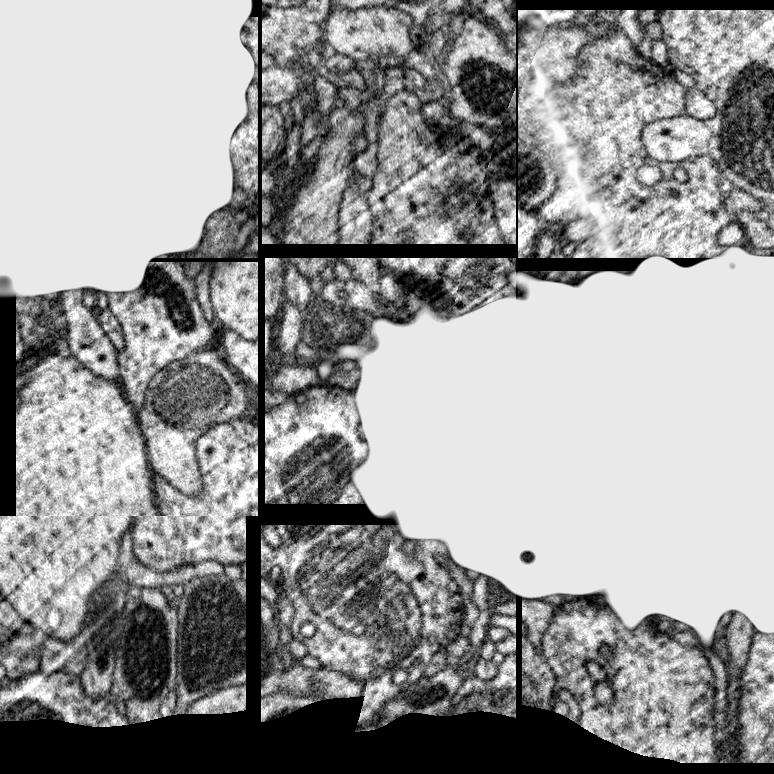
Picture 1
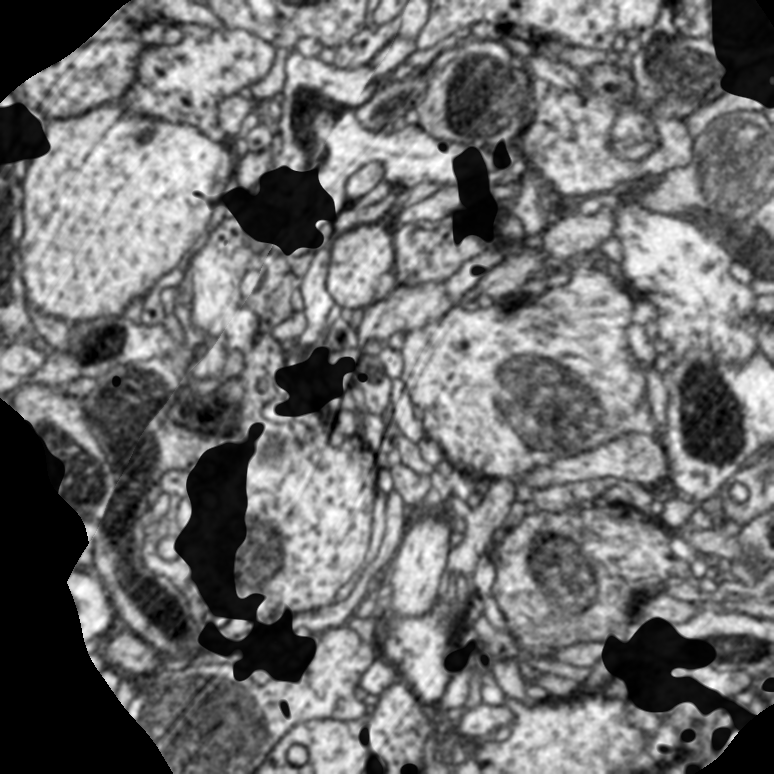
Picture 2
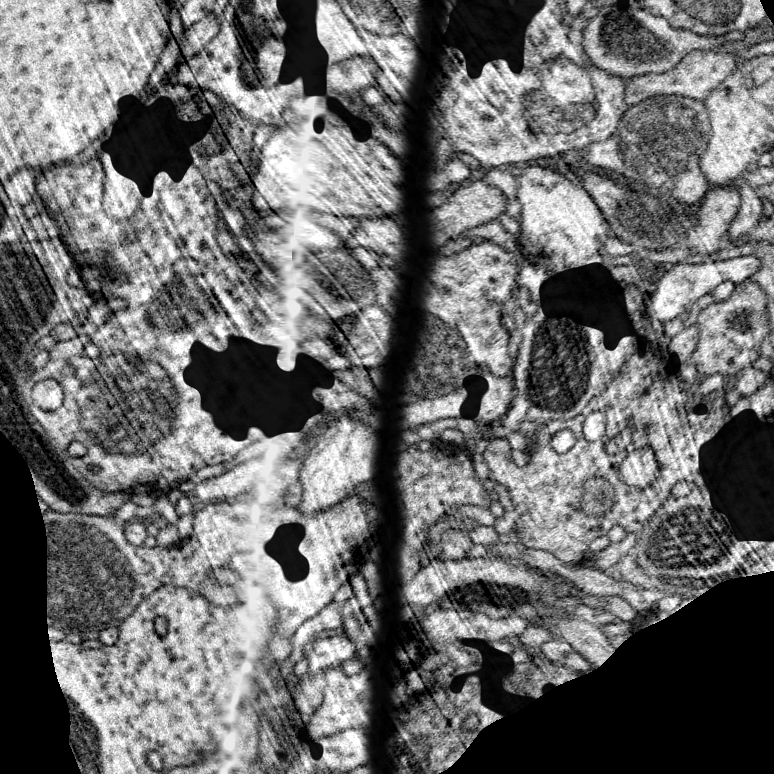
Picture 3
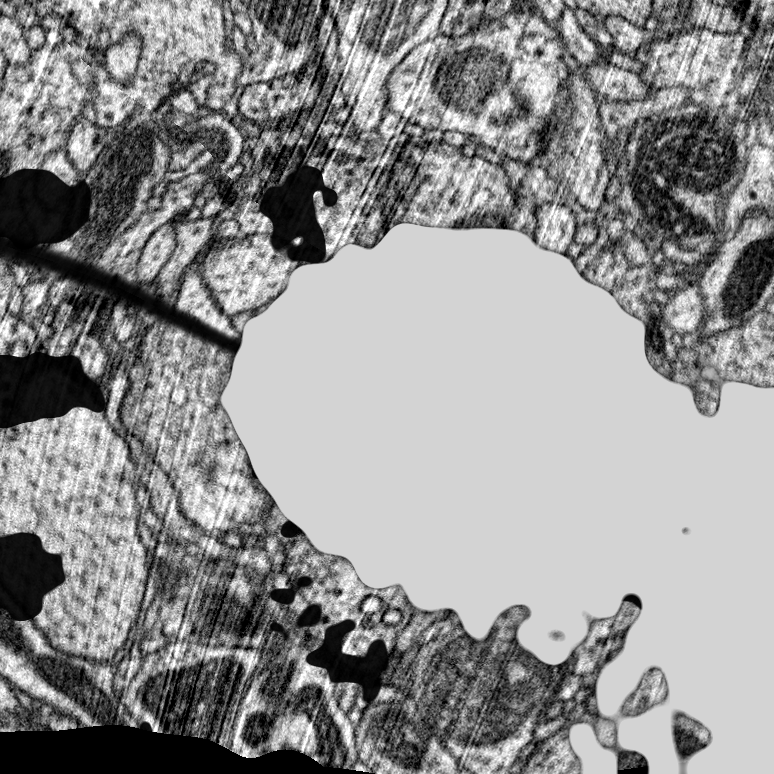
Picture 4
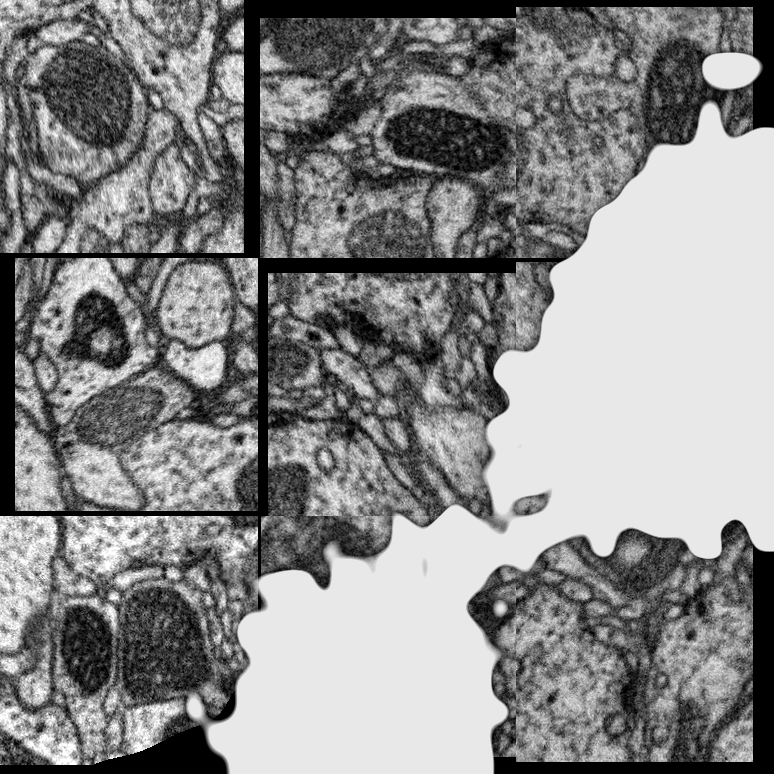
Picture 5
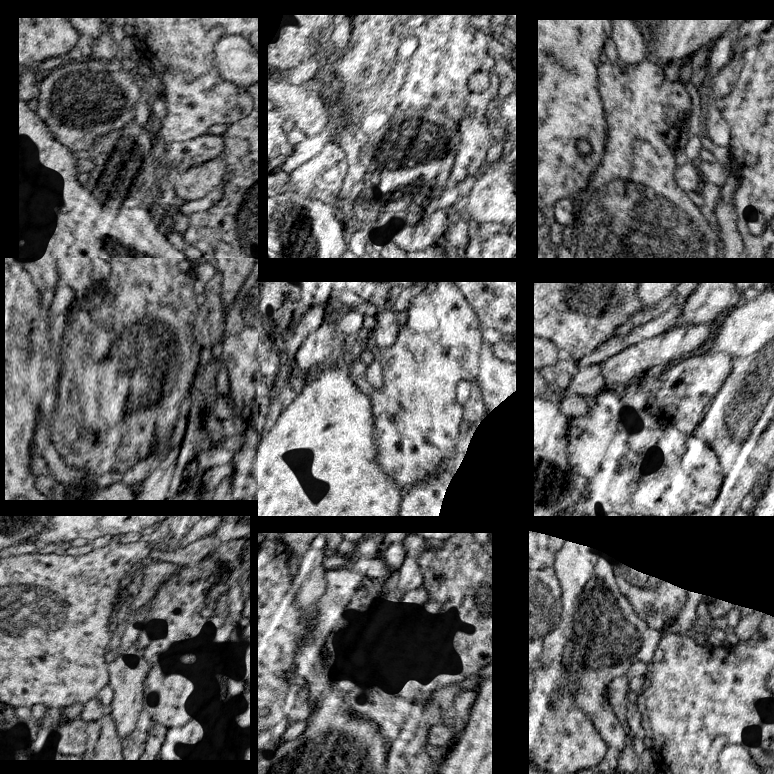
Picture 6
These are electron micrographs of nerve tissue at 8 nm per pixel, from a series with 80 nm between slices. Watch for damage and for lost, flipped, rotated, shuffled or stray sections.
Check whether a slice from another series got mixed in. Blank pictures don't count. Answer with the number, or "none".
none

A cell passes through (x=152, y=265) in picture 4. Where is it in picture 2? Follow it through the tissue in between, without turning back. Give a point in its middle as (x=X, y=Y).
(x=368, y=177)

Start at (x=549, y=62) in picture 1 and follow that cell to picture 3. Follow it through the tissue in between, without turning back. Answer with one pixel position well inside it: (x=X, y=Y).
(x=732, y=328)

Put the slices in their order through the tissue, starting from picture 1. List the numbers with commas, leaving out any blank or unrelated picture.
1, 5, 3, 2, 6, 4

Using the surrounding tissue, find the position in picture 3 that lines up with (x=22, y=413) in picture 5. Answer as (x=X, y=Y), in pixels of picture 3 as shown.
(x=165, y=32)

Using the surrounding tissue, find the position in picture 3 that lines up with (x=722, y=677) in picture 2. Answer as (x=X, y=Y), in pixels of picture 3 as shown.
(x=495, y=628)

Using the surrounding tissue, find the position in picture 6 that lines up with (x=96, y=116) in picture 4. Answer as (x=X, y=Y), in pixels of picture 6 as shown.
(x=190, y=134)

